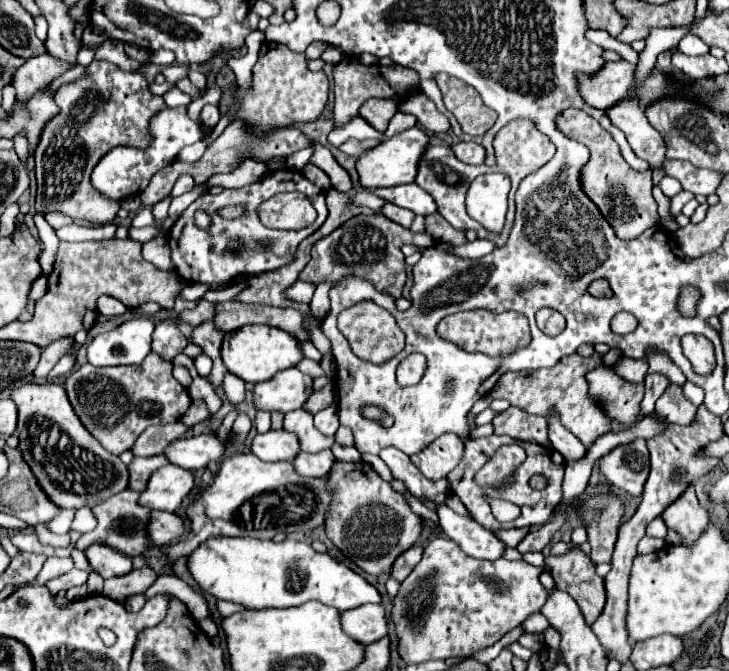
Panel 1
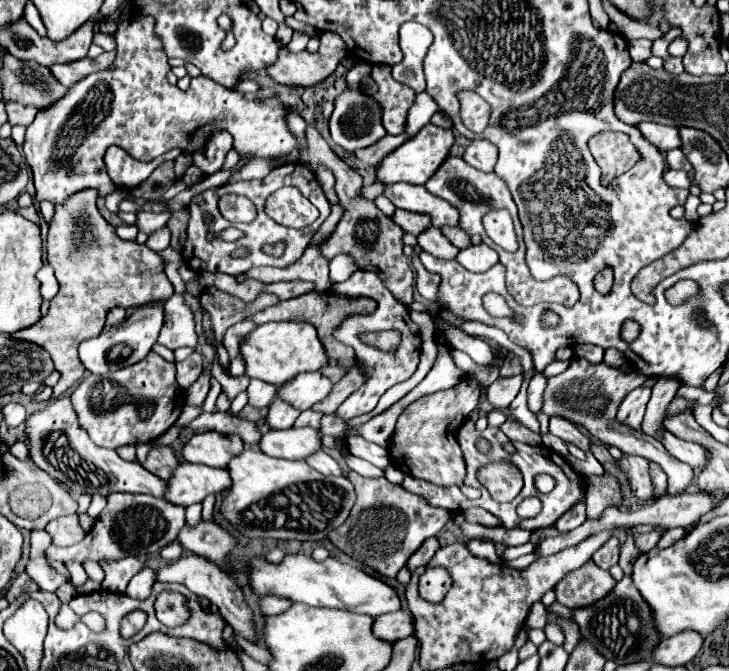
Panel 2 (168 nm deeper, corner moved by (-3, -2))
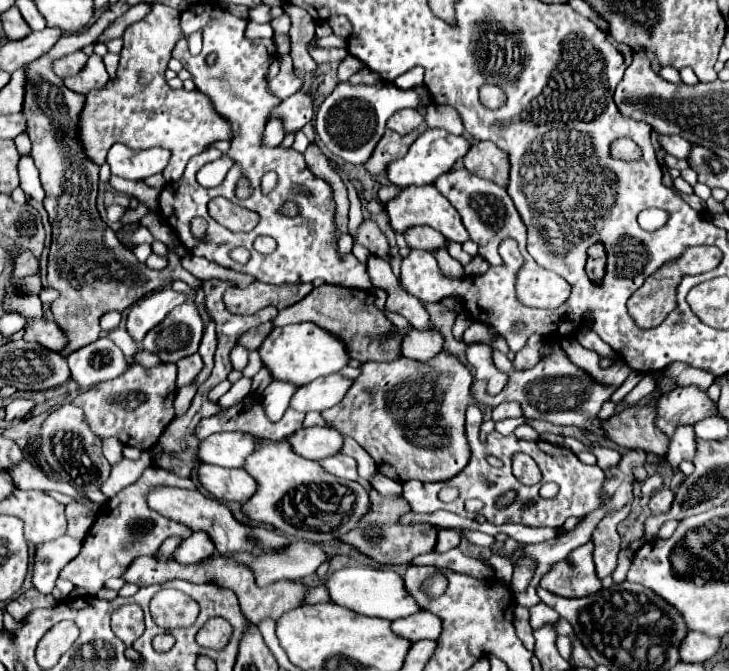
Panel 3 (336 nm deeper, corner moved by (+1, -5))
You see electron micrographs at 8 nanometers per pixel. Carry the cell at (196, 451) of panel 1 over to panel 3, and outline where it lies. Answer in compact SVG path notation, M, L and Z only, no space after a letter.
M218 432L200 442L202 462L226 468L242 468L248 454L256 450L256 438L248 432Z

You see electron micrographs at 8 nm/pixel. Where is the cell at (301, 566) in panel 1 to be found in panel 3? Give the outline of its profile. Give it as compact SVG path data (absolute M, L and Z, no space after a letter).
M342 568L336 570L328 582L326 588L330 592L332 602L350 608L358 614L364 616L378 616L378 618L386 618L386 620L398 620L398 618L406 618L412 616L416 612L420 612L422 608L416 604L416 600L408 594L402 576L398 576L394 570L378 570L378 568Z

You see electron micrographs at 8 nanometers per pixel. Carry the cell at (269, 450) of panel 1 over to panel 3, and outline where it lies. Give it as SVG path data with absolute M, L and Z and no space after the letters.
M312 426L312 428L298 430L288 438L288 442L292 444L296 454L310 460L320 460L320 458L334 456L342 450L344 434L336 428Z

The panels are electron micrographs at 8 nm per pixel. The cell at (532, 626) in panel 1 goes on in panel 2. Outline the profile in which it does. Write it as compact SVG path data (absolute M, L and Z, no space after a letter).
M548 621L546 627L544 627L544 633L546 633L546 639L548 639L548 641L552 641L552 643L556 643L556 645L562 645L562 643L564 643L564 633L562 633L562 629L560 629L556 623Z

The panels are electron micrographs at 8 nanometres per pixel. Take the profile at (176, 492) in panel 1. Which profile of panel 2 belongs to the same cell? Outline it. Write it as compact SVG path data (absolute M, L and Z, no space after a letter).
M180 463L168 479L168 491L164 499L172 505L188 507L202 501L210 493L222 493L230 489L228 469L214 469L196 463Z

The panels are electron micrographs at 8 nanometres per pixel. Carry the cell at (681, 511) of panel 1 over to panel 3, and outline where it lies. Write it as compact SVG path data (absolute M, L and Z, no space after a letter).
M552 340L550 342L552 352L548 356L544 356L534 368L530 370L516 370L512 366L512 360L502 354L502 352L494 352L494 364L498 370L508 374L508 386L498 394L498 396L490 396L486 392L486 382L484 380L476 380L472 384L472 396L476 400L476 404L484 404L484 406L498 406L504 402L520 402L524 416L530 420L544 420L550 424L558 424L558 426L580 426L592 434L604 436L600 424L602 420L598 420L598 410L600 404L604 404L606 400L610 400L610 396L614 394L614 386L604 386L598 384L590 378L590 374L586 374L582 368L574 366L570 362L570 358L566 356L566 352L560 346L560 340Z

